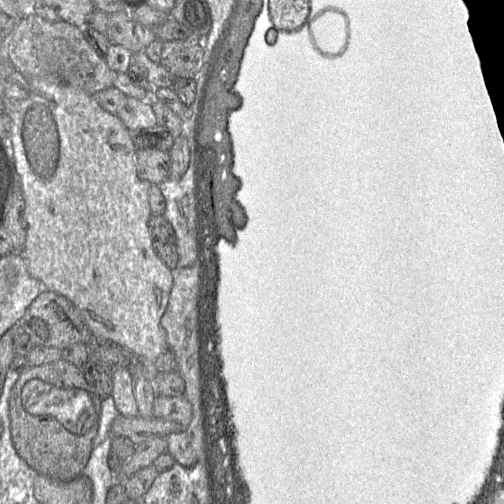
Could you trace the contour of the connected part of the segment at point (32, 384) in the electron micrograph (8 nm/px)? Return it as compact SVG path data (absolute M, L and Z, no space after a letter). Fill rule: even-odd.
M64 359L24 368L11 390L9 414L14 447L38 474L59 481L81 475L101 418L101 400L86 381L82 368Z

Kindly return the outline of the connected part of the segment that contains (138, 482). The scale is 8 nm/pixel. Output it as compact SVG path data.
M152 436L136 444L135 453L123 463L116 480L123 481L127 498L140 500L158 476L153 461L167 450L165 436Z

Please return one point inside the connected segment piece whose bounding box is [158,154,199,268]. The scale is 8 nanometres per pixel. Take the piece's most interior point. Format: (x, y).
(180, 212)

